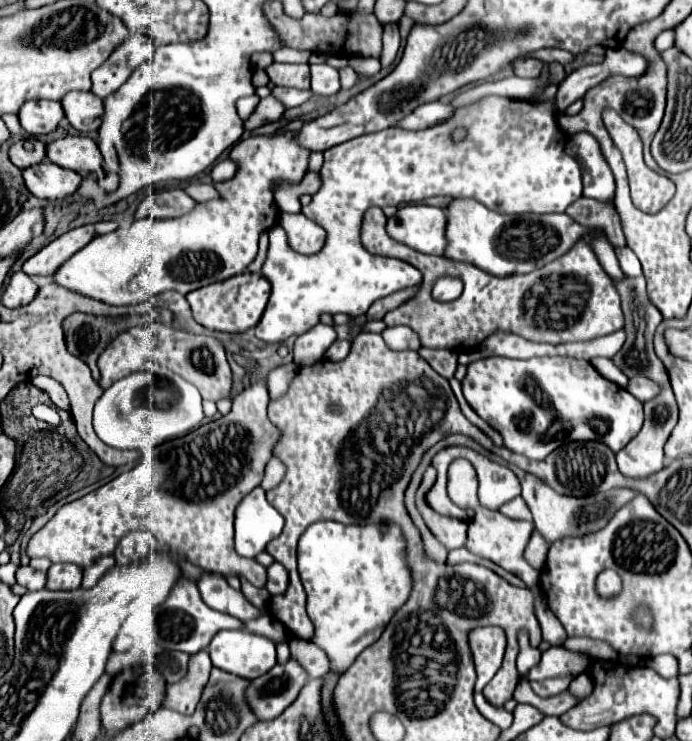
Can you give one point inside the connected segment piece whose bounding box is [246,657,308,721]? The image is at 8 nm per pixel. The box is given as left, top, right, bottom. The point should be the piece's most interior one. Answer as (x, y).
(269, 695)

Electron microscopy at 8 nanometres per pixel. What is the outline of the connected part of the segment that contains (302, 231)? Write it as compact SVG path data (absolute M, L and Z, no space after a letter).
M282 213L280 215L280 225L288 233L288 241L294 251L300 251L304 255L318 253L326 241L326 231L306 215L290 215Z

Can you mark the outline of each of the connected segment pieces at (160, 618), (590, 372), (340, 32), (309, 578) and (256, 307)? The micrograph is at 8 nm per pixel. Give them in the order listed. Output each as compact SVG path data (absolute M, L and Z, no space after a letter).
M178 579L176 585L172 587L170 595L166 597L166 601L156 609L156 623L158 623L158 639L156 643L164 649L174 649L174 651L184 651L184 653L198 653L200 649L206 649L210 639L222 631L222 629L240 629L242 621L238 621L232 615L224 615L218 613L214 609L210 609L202 597L200 591L196 587L194 581L188 579Z
M486 357L468 365L462 389L468 405L502 435L504 445L510 451L534 461L544 459L548 453L568 441L600 441L618 453L638 435L644 419L642 403L634 395L604 379L588 361L572 357L532 357L524 361L508 357Z
M268 1L263 5L268 19L272 19L276 31L280 31L280 39L294 49L308 49L308 51L326 51L332 55L354 55L364 53L366 57L380 57L382 51L382 25L374 15L352 17L338 13L334 17L322 17L314 13L306 13L302 19L292 19L284 15L283 6L279 1Z
M336 521L312 523L298 541L298 571L308 595L308 617L314 623L312 643L328 653L332 659L332 671L338 673L344 673L368 645L378 641L392 615L412 593L412 569L406 561L406 539L402 529L392 521L362 527Z
M240 273L234 275L232 279L200 287L186 295L194 319L200 325L204 325L206 329L226 331L226 333L242 333L254 327L266 309L268 297L270 297L270 283L262 273Z

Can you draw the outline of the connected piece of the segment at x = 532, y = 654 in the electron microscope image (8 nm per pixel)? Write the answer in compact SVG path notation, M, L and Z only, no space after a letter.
M522 643L518 653L518 673L524 677L538 661L540 661L540 649L534 649L528 643Z

